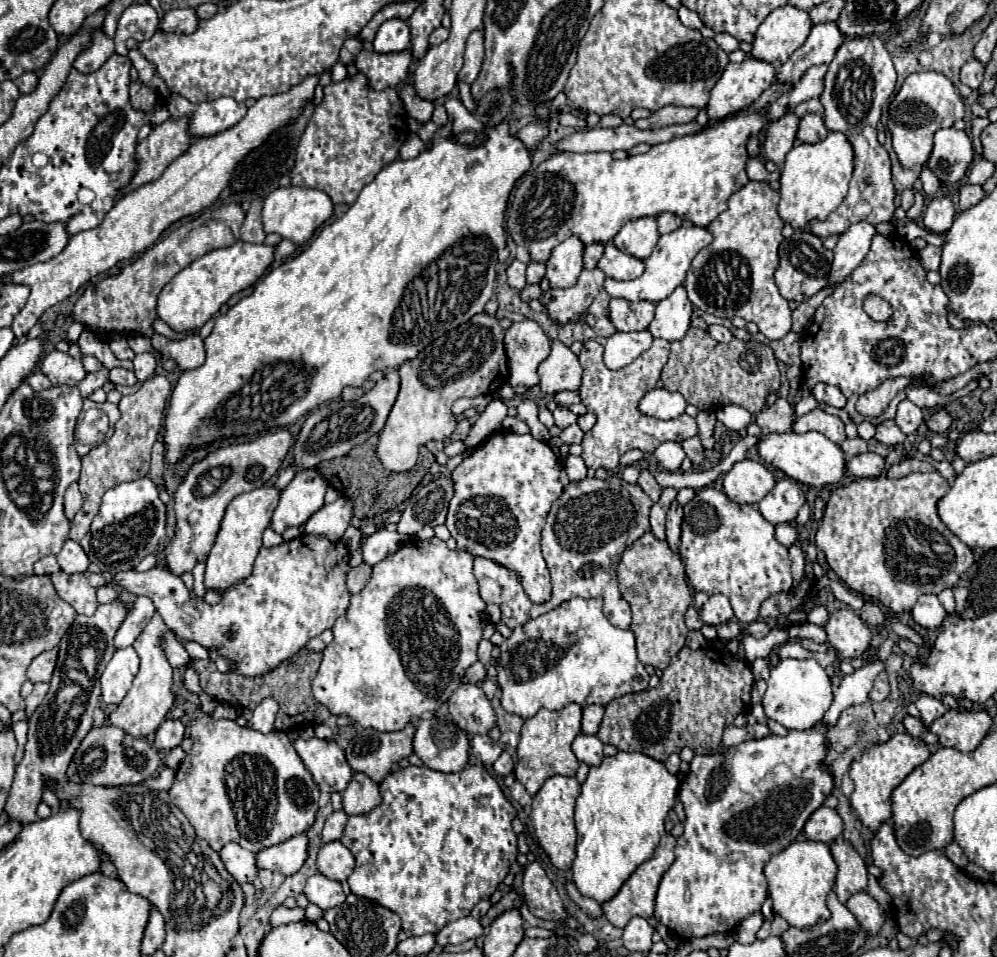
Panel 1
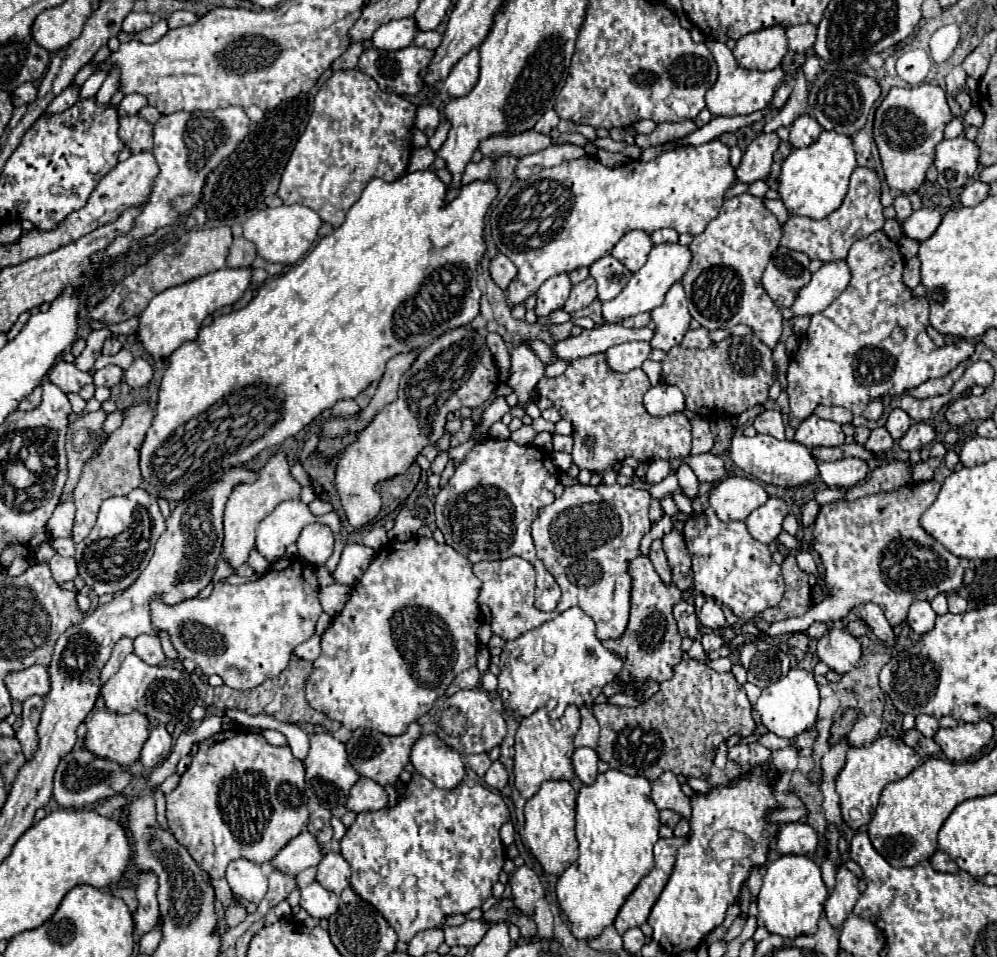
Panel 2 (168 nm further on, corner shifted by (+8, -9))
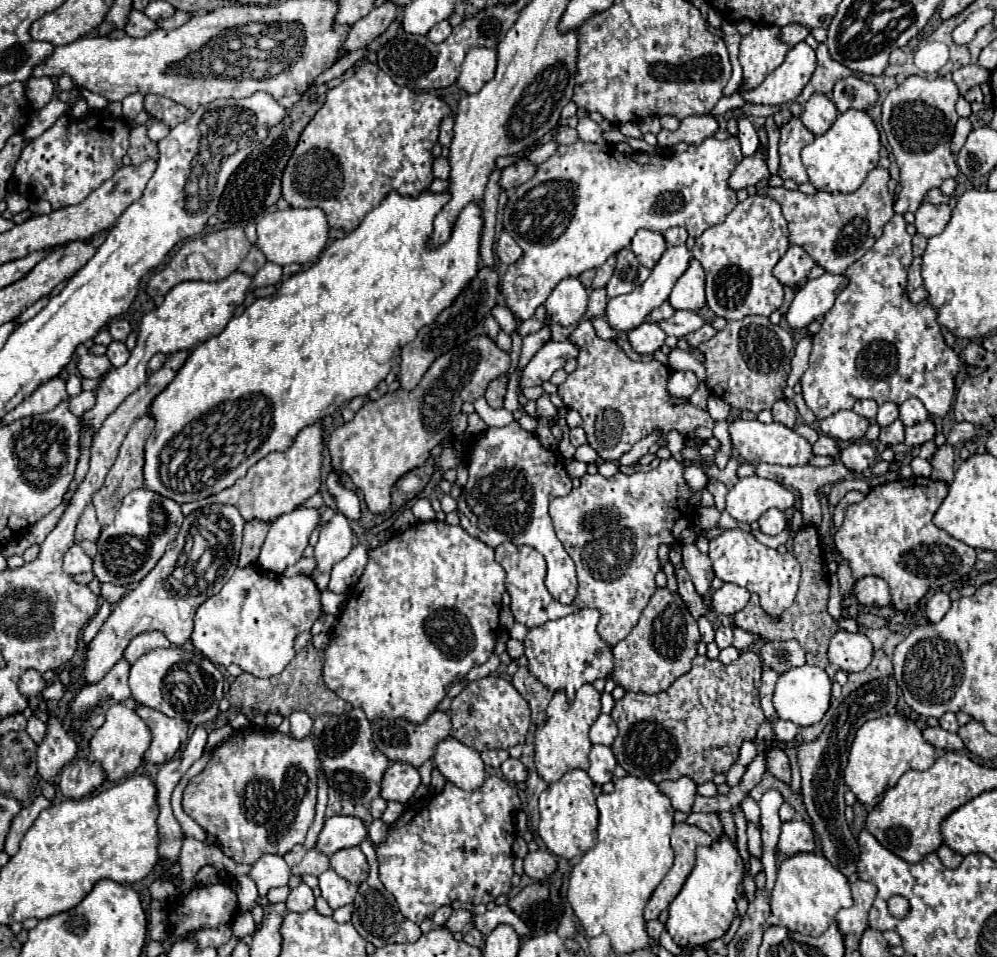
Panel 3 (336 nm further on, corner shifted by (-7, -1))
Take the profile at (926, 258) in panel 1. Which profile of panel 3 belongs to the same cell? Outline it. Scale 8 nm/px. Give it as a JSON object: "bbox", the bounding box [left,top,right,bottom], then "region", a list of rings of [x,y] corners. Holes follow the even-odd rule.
{"bbox":[907,258,923,292],"region":[[[915,258],[913,264],[911,264],[911,270],[909,270],[909,286],[907,286],[907,292],[913,292],[919,286],[923,286],[923,278],[921,278],[921,258]]]}

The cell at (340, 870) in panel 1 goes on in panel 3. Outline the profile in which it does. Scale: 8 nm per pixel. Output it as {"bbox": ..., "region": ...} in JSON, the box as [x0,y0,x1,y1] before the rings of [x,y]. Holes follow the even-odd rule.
{"bbox":[331,846,369,884],"region":[[[359,846],[353,848],[345,848],[335,852],[331,858],[331,868],[345,878],[351,884],[361,884],[363,880],[367,880],[367,872],[369,872],[369,864],[365,860],[365,854],[361,852]]]}

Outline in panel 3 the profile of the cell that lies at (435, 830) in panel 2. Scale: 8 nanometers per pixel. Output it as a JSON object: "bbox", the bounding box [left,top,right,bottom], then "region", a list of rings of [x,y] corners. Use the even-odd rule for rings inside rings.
{"bbox":[375,776,521,924],"region":[[[487,776],[483,786],[479,790],[473,790],[473,792],[465,792],[461,788],[457,788],[453,782],[445,782],[445,788],[435,794],[433,798],[425,798],[413,806],[409,806],[399,820],[395,820],[389,830],[387,830],[387,836],[381,844],[375,846],[375,852],[377,852],[377,860],[379,860],[379,880],[383,882],[383,886],[395,896],[397,904],[399,904],[399,910],[405,918],[409,918],[411,922],[415,924],[421,924],[423,920],[427,918],[433,918],[433,914],[437,912],[437,908],[441,908],[443,904],[453,904],[457,898],[461,902],[471,902],[471,904],[489,904],[489,902],[495,902],[497,896],[501,894],[509,894],[511,890],[511,878],[513,878],[513,850],[511,850],[511,844],[515,840],[515,814],[517,810],[521,808],[521,800],[519,800],[519,794],[499,776]]]}

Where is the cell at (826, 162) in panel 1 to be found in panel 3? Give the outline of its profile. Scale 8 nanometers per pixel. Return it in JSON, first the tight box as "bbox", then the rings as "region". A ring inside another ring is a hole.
{"bbox":[801,110,879,194],"region":[[[851,110],[841,114],[823,136],[817,136],[811,144],[807,144],[801,152],[801,160],[815,190],[823,190],[829,194],[851,194],[863,184],[869,170],[877,166],[879,150],[879,132],[869,114]]]}

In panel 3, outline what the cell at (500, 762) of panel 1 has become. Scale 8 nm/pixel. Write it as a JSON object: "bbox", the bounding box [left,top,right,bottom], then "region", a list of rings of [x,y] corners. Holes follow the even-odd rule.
{"bbox":[501,758,527,784],"region":[[[507,758],[501,764],[501,772],[503,772],[503,778],[509,780],[509,782],[513,782],[513,784],[521,784],[527,778],[527,770],[521,764],[521,760],[517,760],[517,758]]]}

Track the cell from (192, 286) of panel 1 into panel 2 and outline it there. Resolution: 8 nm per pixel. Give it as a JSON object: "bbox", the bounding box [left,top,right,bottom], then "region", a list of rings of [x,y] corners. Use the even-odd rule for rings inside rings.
{"bbox":[138,268,252,360],"region":[[[222,268],[216,272],[210,272],[206,276],[200,276],[192,282],[172,286],[160,294],[156,294],[148,308],[140,314],[140,326],[138,326],[138,340],[142,342],[144,350],[154,358],[154,360],[164,360],[168,358],[180,344],[196,340],[202,320],[216,312],[218,308],[232,306],[236,300],[242,298],[246,288],[250,286],[252,270],[250,268]]]}

